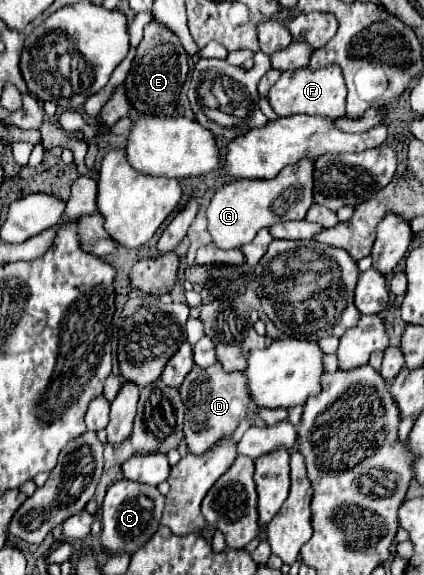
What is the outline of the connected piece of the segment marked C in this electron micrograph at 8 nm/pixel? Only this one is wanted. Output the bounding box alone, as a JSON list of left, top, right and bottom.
[104,480,164,552]

